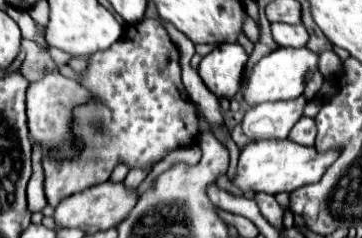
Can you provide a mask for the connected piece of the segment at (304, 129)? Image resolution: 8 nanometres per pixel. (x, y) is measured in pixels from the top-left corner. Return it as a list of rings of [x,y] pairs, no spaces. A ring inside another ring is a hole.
[[[301,117],[301,119],[293,125],[293,129],[291,129],[291,133],[289,133],[289,139],[295,141],[295,143],[299,143],[299,145],[313,147],[315,135],[317,135],[317,131],[315,131],[315,121],[313,121],[311,117]]]

